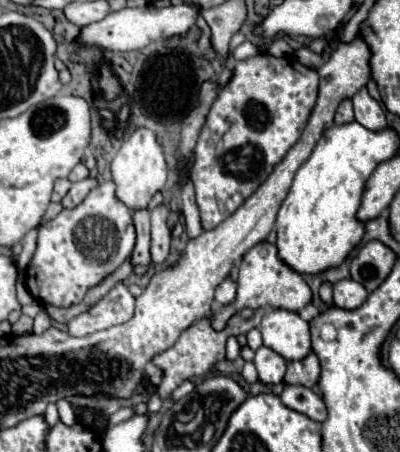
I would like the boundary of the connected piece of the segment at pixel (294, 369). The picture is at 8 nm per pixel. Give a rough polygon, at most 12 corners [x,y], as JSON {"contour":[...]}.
{"contour":[[319,360],[287,362],[285,384],[313,388],[319,382]]}

